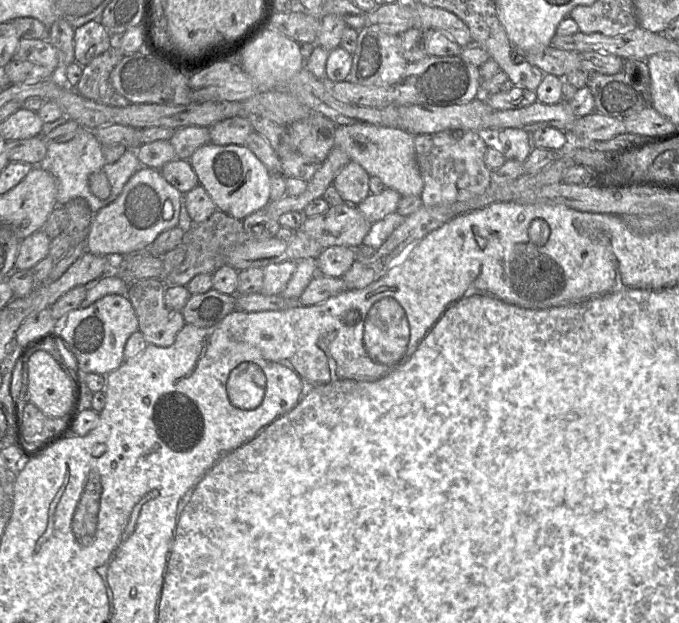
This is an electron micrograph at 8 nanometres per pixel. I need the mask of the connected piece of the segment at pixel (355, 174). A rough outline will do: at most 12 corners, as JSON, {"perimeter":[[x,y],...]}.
{"perimeter":[[350,161],[332,185],[344,202],[358,205],[371,194],[370,177]]}

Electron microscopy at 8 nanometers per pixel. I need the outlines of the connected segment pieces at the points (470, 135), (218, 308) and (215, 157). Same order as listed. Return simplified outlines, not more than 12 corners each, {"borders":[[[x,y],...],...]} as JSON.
{"borders":[[[490,134],[415,136],[423,205],[483,194]],[[191,294],[184,320],[210,327],[236,309],[236,295]],[[208,143],[189,163],[217,209],[243,220],[271,201],[245,145]]]}

